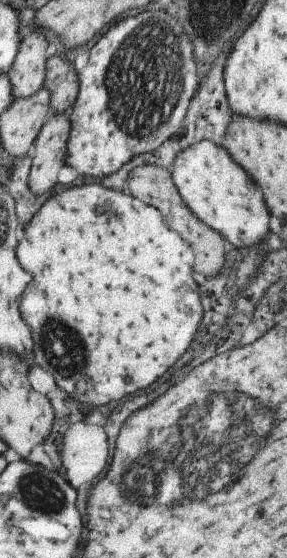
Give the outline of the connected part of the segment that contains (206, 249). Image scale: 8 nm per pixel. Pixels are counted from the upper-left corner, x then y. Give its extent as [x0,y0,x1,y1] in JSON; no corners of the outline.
[126,163,224,280]

